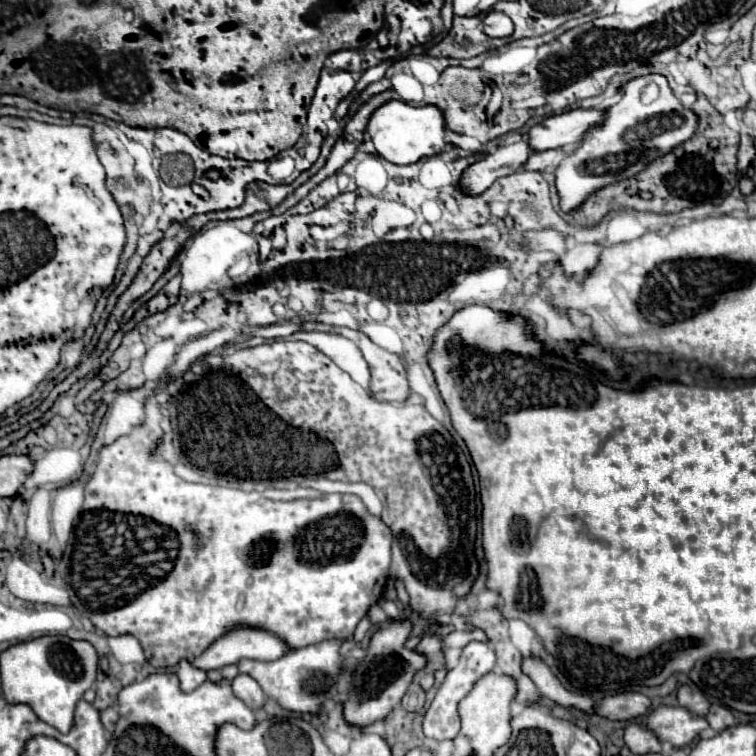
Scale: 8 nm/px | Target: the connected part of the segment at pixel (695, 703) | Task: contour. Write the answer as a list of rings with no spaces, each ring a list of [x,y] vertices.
[[[681,685],[677,691],[677,701],[681,707],[685,707],[687,711],[695,713],[695,715],[707,715],[709,711],[709,701],[695,689],[691,689],[689,685]]]

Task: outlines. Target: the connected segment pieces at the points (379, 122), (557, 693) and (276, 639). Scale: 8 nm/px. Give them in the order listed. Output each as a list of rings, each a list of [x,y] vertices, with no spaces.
[[[389,101],[371,115],[367,131],[373,139],[377,153],[397,165],[417,163],[421,157],[439,155],[445,149],[449,149],[449,143],[445,141],[445,133],[447,133],[445,115],[435,105],[411,107],[405,101]]]
[[[525,659],[523,661],[523,671],[531,677],[531,681],[539,687],[539,691],[555,701],[557,705],[561,707],[575,707],[579,711],[585,711],[585,713],[595,713],[595,703],[585,697],[585,695],[575,695],[575,693],[569,693],[555,677],[553,673],[549,671],[549,667],[541,661],[541,659]]]
[[[235,625],[233,629],[229,629],[223,637],[219,637],[217,641],[213,641],[195,661],[193,665],[197,669],[203,671],[219,671],[227,665],[237,665],[241,659],[259,659],[259,661],[273,661],[283,657],[287,651],[291,651],[291,647],[285,643],[285,639],[281,639],[279,635],[261,629],[261,627],[249,627],[249,625]]]

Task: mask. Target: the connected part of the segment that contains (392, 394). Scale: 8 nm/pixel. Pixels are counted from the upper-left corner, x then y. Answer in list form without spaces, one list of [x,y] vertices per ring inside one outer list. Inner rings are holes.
[[[305,323],[305,329],[307,331],[329,331],[329,333],[345,335],[347,339],[355,339],[355,343],[359,345],[359,349],[371,369],[371,391],[373,391],[375,399],[405,401],[409,397],[407,373],[405,373],[405,367],[403,367],[403,361],[399,355],[379,347],[361,331],[333,327],[333,325],[325,325],[325,323]]]

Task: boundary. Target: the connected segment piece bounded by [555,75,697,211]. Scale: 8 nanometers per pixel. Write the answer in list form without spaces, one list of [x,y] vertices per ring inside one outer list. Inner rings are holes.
[[[647,75],[629,81],[623,87],[623,101],[609,107],[609,119],[605,119],[605,127],[589,131],[581,147],[565,157],[557,167],[555,183],[561,197],[561,209],[571,211],[573,207],[579,207],[593,191],[597,191],[597,187],[605,187],[605,183],[617,183],[637,175],[637,171],[657,159],[657,155],[665,155],[665,151],[671,151],[677,147],[677,143],[689,139],[695,129],[697,115],[679,103],[665,77]],[[647,83],[655,83],[659,87],[659,97],[649,105],[641,101],[641,91]]]

